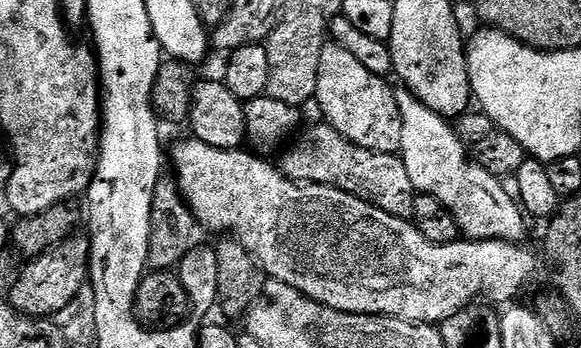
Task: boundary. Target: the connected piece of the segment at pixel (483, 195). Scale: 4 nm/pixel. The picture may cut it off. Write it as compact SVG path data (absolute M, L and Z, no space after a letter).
M403 87L397 88L395 94L398 111L402 115L402 147L398 156L404 162L406 175L410 175L410 183L416 188L417 194L433 197L455 219L461 234L469 241L523 242L526 217L521 206L504 190L504 181L483 169L470 156L449 118L439 117L437 113L430 111L430 107L426 107Z

